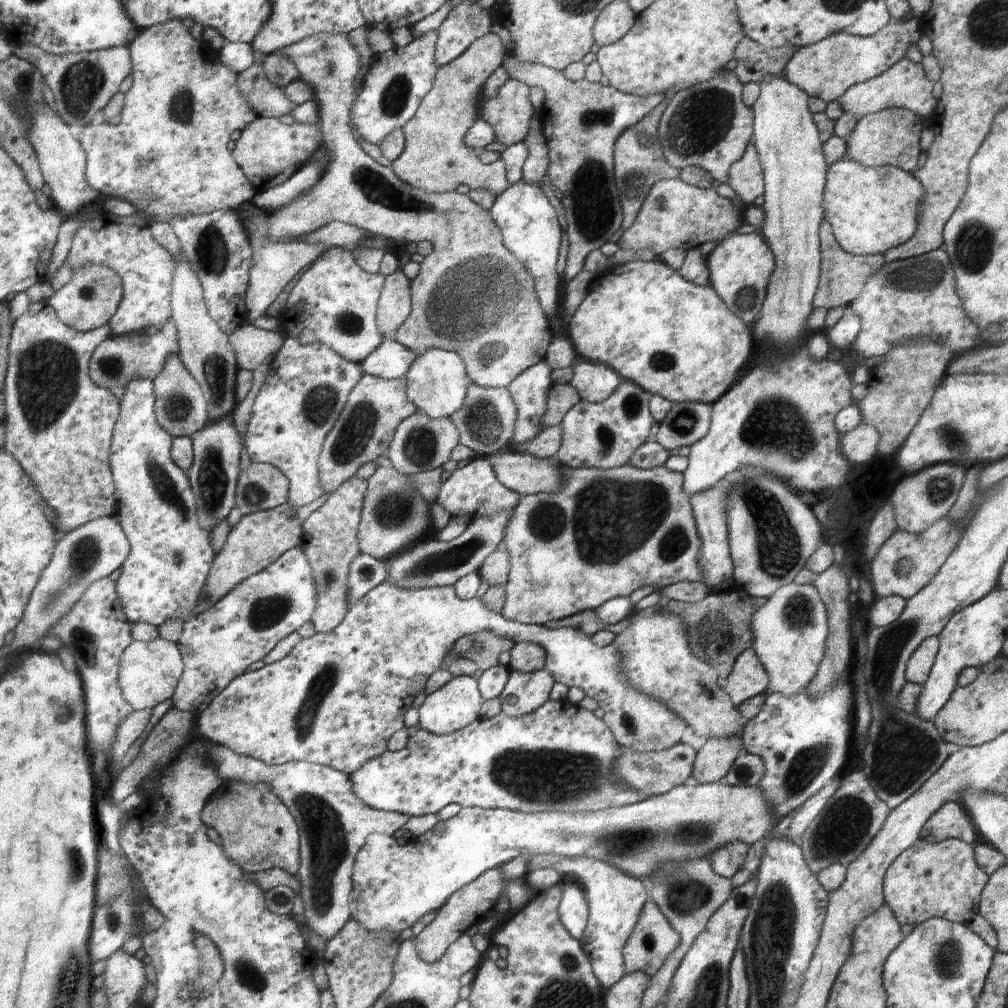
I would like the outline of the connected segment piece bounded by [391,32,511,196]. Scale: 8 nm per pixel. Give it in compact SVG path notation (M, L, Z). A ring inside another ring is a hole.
M487 33L485 36L475 39L468 49L458 59L439 67L438 76L434 81L430 94L423 100L419 111L404 127L401 128L405 135L405 148L398 159L392 164L399 178L414 189L421 189L430 193L444 193L456 191L457 188L487 189L495 196L507 191L511 184L507 180L507 169L500 163L484 165L478 158L476 150L469 148L466 144L467 133L478 118L478 98L480 88L484 82L498 69L504 59L505 46L500 44L500 38L495 33Z

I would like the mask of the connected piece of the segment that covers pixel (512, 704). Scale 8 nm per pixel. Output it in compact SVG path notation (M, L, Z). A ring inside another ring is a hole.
M544 667L544 672L510 672L501 692L504 716L526 716L538 710L550 698L555 677Z

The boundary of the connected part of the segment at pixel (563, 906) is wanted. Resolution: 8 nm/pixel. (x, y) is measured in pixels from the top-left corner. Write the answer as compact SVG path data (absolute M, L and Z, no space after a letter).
M561 883L563 888L562 902L559 904L559 917L577 941L582 938L590 918L590 906L586 892L577 883Z

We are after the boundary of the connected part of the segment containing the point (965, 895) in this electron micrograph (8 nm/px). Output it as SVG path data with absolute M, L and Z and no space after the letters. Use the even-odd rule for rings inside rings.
M945 839L938 843L919 840L888 867L883 893L900 925L922 924L929 918L938 917L953 923L970 924L981 910L982 893L989 882L990 876L975 860L974 846L959 839Z

